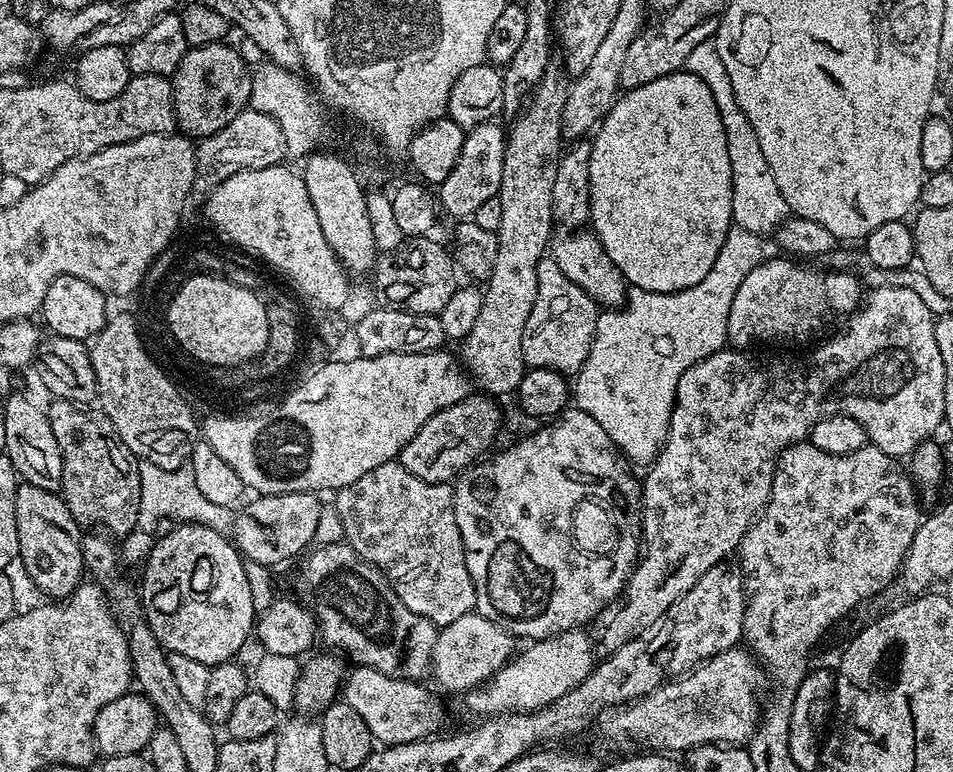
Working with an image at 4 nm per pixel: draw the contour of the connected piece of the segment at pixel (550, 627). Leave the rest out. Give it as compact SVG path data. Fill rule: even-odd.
M568 410L551 421L550 427L537 428L540 429L517 448L508 448L493 460L488 458L465 469L455 481L452 498L461 532L482 522L498 520L498 524L506 526L510 522L512 534L526 546L528 556L534 556L534 560L528 556L520 558L528 562L528 578L520 562L500 564L500 572L494 570L494 576L490 576L494 600L476 602L475 606L479 615L507 630L513 638L528 636L529 641L579 629L587 620L594 619L627 589L628 577L636 564L632 558L632 536L624 536L620 552L604 556L604 560L588 560L588 556L580 556L572 548L568 516L574 514L576 500L584 492L596 492L596 496L604 496L612 504L642 500L638 480L620 465L621 457L610 435L590 414ZM504 518L506 522L502 522ZM534 562L540 562L540 574Z

